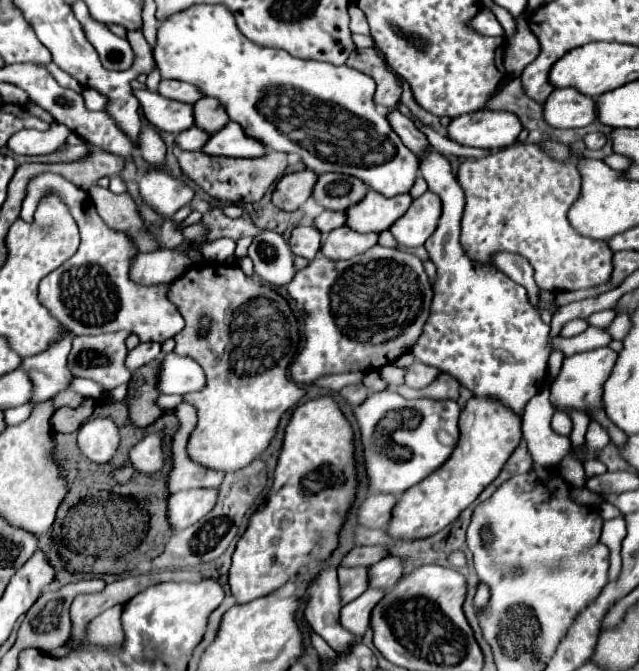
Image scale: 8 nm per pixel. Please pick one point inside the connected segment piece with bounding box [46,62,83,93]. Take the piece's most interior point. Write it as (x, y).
(65, 80)

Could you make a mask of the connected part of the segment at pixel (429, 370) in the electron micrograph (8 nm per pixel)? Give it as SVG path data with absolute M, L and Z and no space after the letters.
M416 361L410 367L406 367L406 375L404 375L404 383L412 389L422 389L426 385L430 385L436 375L440 375L440 371L436 371L434 367L424 367L424 363Z

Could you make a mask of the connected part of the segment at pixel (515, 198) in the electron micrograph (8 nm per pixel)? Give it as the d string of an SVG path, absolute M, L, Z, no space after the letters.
M534 143L512 145L484 159L464 159L458 167L458 183L466 193L460 243L474 261L490 263L490 255L496 251L520 253L534 267L536 285L546 291L580 291L606 285L612 279L612 251L608 243L580 235L570 225L568 211L564 209L564 205L572 205L580 197L581 176L576 161L556 163Z

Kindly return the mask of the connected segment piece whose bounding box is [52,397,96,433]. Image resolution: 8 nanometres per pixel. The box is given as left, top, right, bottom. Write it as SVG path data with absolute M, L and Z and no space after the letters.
M88 397L78 407L74 407L74 409L72 407L60 407L60 409L56 409L56 413L52 415L52 427L54 427L54 431L60 431L60 433L74 433L74 431L78 431L84 425L84 419L88 417L86 411L92 411L92 407L94 407L90 403L96 403L96 399Z

